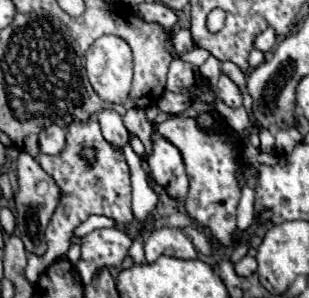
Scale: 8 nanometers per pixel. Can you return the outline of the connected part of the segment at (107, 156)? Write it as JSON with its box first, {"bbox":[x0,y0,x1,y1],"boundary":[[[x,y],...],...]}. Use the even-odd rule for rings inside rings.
{"bbox":[38,119,132,265],"boundary":[[[96,119],[88,121],[72,121],[68,125],[66,133],[66,147],[60,155],[38,155],[40,167],[54,177],[58,183],[62,197],[60,203],[48,223],[46,229],[46,243],[48,251],[42,257],[44,265],[52,265],[56,259],[64,257],[70,241],[74,237],[74,229],[86,221],[92,213],[96,215],[106,215],[118,225],[128,227],[132,223],[132,207],[130,207],[130,173],[128,165],[124,161],[124,155],[120,151],[112,151],[112,145],[102,137],[100,125]],[[84,149],[94,149],[94,159],[88,163],[88,159],[82,155]]]}

